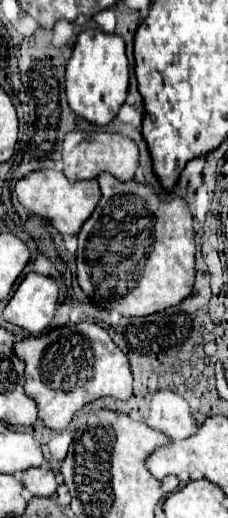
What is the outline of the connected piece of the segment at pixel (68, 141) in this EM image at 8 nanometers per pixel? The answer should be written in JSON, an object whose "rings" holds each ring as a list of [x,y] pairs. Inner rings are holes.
{"rings":[[[73,131],[63,141],[63,163],[65,163],[63,173],[69,181],[97,179],[101,173],[111,173],[119,181],[131,181],[139,167],[139,151],[131,139],[127,139],[119,133]]]}

